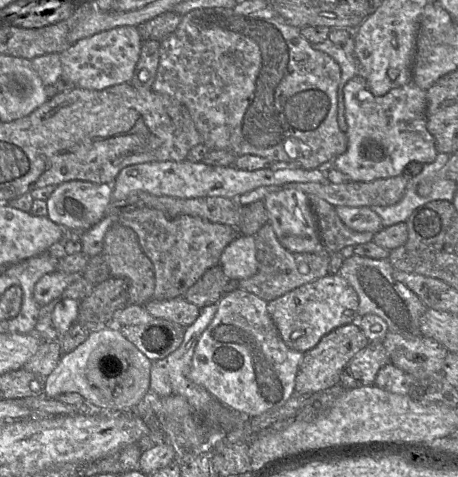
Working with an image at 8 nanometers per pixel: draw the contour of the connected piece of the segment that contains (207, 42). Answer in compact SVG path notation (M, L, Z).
M207 8L194 10L184 15L177 28L160 41L160 58L152 90L169 95L188 109L203 144L211 150L224 150L237 156L257 155L274 162L300 163L304 169L316 169L324 162L343 154L347 149L346 133L339 128L337 122L340 78L339 64L326 53L315 50L302 36L300 29L281 21L270 8L249 15L236 13L230 8Z

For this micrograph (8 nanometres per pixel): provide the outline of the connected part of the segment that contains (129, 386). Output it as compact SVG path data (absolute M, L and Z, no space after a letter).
M110 325L91 331L82 344L61 356L55 369L44 379L44 395L56 399L60 394L76 392L104 412L130 412L150 390L151 366L152 361L127 340L117 326Z

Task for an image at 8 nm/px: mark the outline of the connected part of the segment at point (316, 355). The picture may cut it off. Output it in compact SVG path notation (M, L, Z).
M357 322L340 326L325 335L314 348L304 353L295 380L295 394L310 395L339 385L342 371L347 363L368 343L369 340Z

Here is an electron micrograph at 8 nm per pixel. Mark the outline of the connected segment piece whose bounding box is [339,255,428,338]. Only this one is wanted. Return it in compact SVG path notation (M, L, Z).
M353 255L344 259L339 274L352 286L359 297L358 317L376 314L388 326L388 331L405 338L421 336L420 318L428 309L420 298L393 277L394 268L386 260Z

